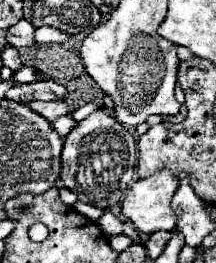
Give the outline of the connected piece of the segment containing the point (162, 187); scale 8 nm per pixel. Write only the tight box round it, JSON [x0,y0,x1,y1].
[122,169,182,235]

